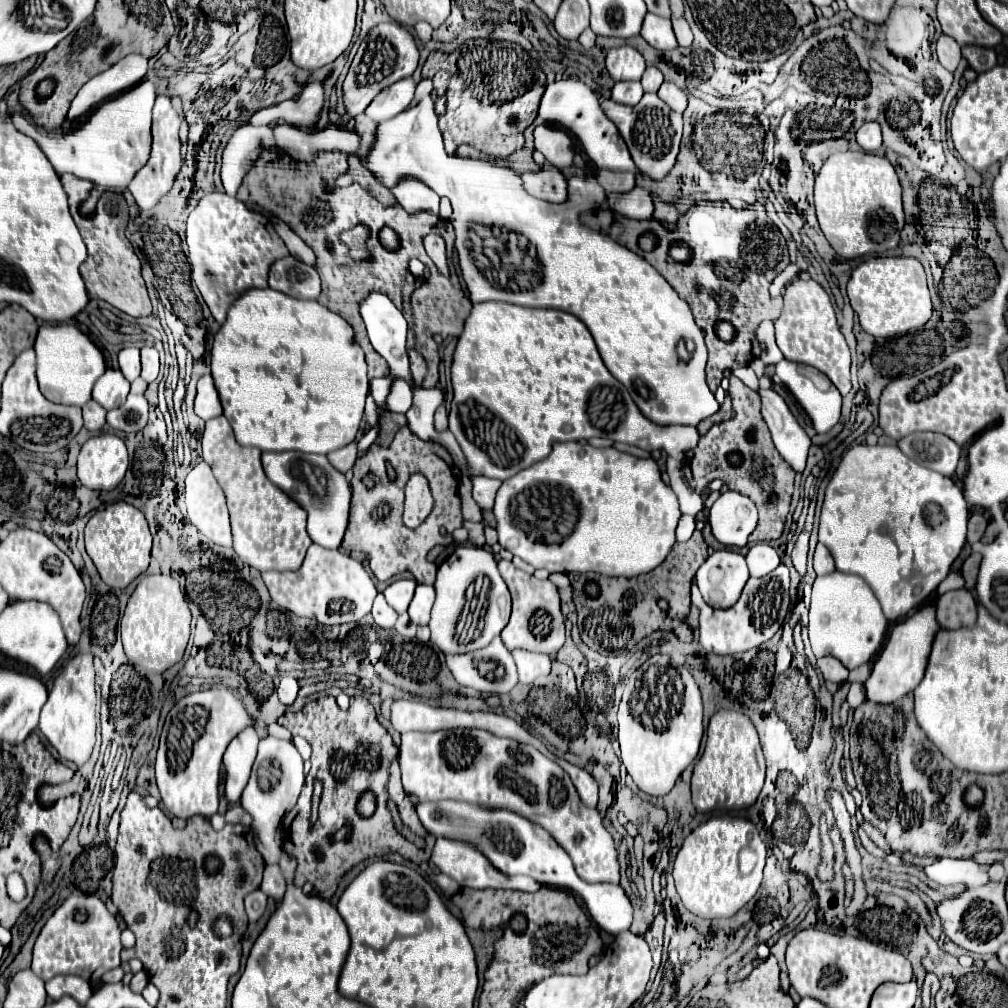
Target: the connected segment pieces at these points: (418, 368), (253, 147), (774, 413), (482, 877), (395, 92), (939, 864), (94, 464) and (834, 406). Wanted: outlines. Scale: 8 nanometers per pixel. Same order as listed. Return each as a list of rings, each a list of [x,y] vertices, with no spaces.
[[[409,350],[409,362],[411,362],[411,372],[415,376],[415,384],[421,384],[423,382],[423,376],[425,376],[425,360],[421,354],[417,354],[415,350]]]
[[[245,124],[237,128],[237,132],[231,136],[229,144],[223,150],[221,166],[221,180],[229,196],[235,196],[243,176],[253,168],[255,160],[261,156],[261,150],[275,146],[277,144],[271,126]]]
[[[773,388],[758,390],[758,393],[761,397],[761,413],[773,436],[775,448],[795,472],[803,472],[811,438]]]
[[[439,838],[435,842],[431,861],[440,870],[440,874],[435,876],[433,881],[442,891],[447,891],[451,895],[465,887],[477,888],[477,890],[483,890],[483,888],[511,888],[511,890],[525,890],[525,892],[535,892],[539,888],[539,884],[529,876],[505,876],[495,866],[491,866],[491,862],[481,852],[477,852],[473,846],[469,846],[465,842]]]
[[[403,78],[395,84],[391,84],[389,88],[381,90],[375,96],[375,100],[367,106],[365,114],[375,122],[389,120],[389,118],[397,116],[399,112],[403,112],[405,108],[409,108],[409,104],[413,100],[413,92],[415,92],[413,78]]]
[[[941,858],[923,868],[923,872],[937,884],[953,886],[979,886],[987,882],[987,872],[981,872],[973,860],[955,860],[955,858]]]
[[[113,434],[89,438],[79,454],[77,476],[91,490],[113,490],[123,480],[129,466],[125,442]]]
[[[783,358],[777,364],[777,376],[791,390],[791,394],[797,398],[797,402],[803,406],[803,410],[809,414],[817,434],[829,432],[839,422],[839,416],[841,416],[841,394],[823,372],[819,372],[817,368],[813,368],[809,364],[799,364],[799,362],[791,362],[791,360]]]

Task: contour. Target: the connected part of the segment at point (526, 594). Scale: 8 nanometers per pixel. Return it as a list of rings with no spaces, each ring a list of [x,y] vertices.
[[[499,560],[499,572],[513,596],[513,614],[511,614],[509,624],[501,632],[503,644],[509,650],[523,648],[529,652],[543,652],[543,654],[559,652],[559,648],[565,642],[565,624],[563,624],[563,614],[561,614],[559,592],[555,584],[549,580],[537,580],[533,574],[527,574],[515,568],[513,562],[509,560]]]

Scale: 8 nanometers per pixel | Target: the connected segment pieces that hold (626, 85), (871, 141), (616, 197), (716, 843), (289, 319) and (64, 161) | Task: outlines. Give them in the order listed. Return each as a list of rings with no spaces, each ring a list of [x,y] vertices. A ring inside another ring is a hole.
[[[617,82],[611,90],[611,100],[627,106],[635,106],[643,96],[641,82]]]
[[[865,122],[859,130],[857,130],[857,144],[867,150],[879,150],[881,148],[881,128],[877,122]]]
[[[641,186],[625,194],[609,194],[609,208],[635,220],[651,220],[655,210],[651,194]]]
[[[711,816],[683,842],[675,858],[673,878],[687,910],[701,918],[729,918],[759,890],[765,866],[765,842],[755,824],[741,816]]]
[[[271,288],[247,290],[233,302],[225,324],[215,334],[211,372],[223,404],[223,414],[237,442],[243,446],[269,452],[299,450],[329,454],[357,438],[369,392],[365,356],[361,346],[353,340],[353,328],[339,314],[315,300],[291,298]]]
[[[141,80],[137,86],[105,100],[79,130],[67,132],[61,138],[49,138],[37,130],[27,134],[39,144],[47,160],[59,176],[73,174],[107,188],[127,188],[131,178],[145,166],[151,150],[151,108],[155,102],[155,86],[151,80]]]

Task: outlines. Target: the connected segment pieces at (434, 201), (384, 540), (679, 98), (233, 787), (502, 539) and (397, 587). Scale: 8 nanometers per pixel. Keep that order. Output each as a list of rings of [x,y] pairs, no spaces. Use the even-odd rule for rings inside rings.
[[[403,180],[391,192],[409,214],[423,210],[439,214],[439,196],[425,184],[417,184],[417,180]]]
[[[399,430],[389,448],[369,448],[363,456],[357,458],[353,466],[353,500],[351,500],[351,518],[343,538],[343,548],[361,550],[367,554],[373,574],[379,580],[389,580],[395,574],[411,572],[417,582],[433,584],[435,582],[435,564],[427,562],[427,552],[437,544],[451,544],[453,530],[463,526],[461,500],[457,486],[459,482],[453,476],[453,466],[449,464],[449,452],[435,444],[419,440],[411,430]],[[385,462],[391,462],[397,476],[391,480],[385,472]],[[421,472],[427,476],[429,486],[435,496],[435,510],[425,518],[425,522],[411,530],[403,524],[403,486],[411,474]]]
[[[663,82],[661,88],[659,88],[659,98],[669,106],[673,108],[675,112],[683,112],[687,108],[687,94],[677,88],[673,82]]]
[[[245,728],[239,732],[225,750],[223,768],[225,768],[225,798],[229,804],[239,802],[243,788],[247,786],[251,766],[257,756],[259,736],[255,728]]]
[[[557,442],[553,446],[553,452],[541,460],[539,464],[533,464],[531,468],[515,474],[511,480],[505,480],[497,492],[495,498],[495,518],[497,518],[497,532],[499,532],[499,544],[513,552],[515,556],[519,556],[521,560],[525,560],[527,564],[531,564],[533,568],[545,568],[549,572],[597,572],[603,576],[625,576],[625,578],[633,578],[645,572],[651,572],[653,568],[657,568],[669,554],[669,550],[675,544],[675,528],[677,522],[681,518],[681,510],[679,510],[679,502],[675,492],[663,484],[657,462],[653,458],[635,458],[631,454],[619,452],[615,448],[595,448],[591,444],[585,442]]]
[[[395,580],[383,590],[383,596],[389,602],[389,606],[393,606],[399,614],[403,614],[409,608],[415,586],[417,586],[415,580]]]

